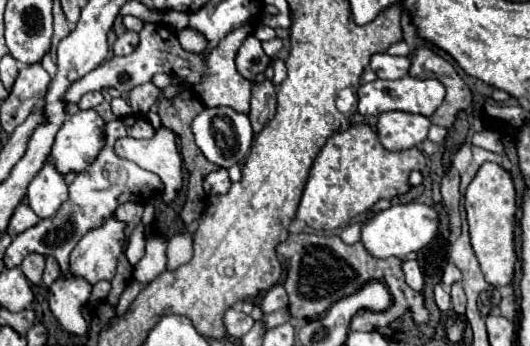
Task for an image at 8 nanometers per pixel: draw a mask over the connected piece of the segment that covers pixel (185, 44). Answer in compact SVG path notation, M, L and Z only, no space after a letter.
M183 29L177 33L177 39L181 43L181 47L185 51L191 51L191 53L201 53L205 49L205 39L201 39L201 35L197 35L197 31L193 29Z

